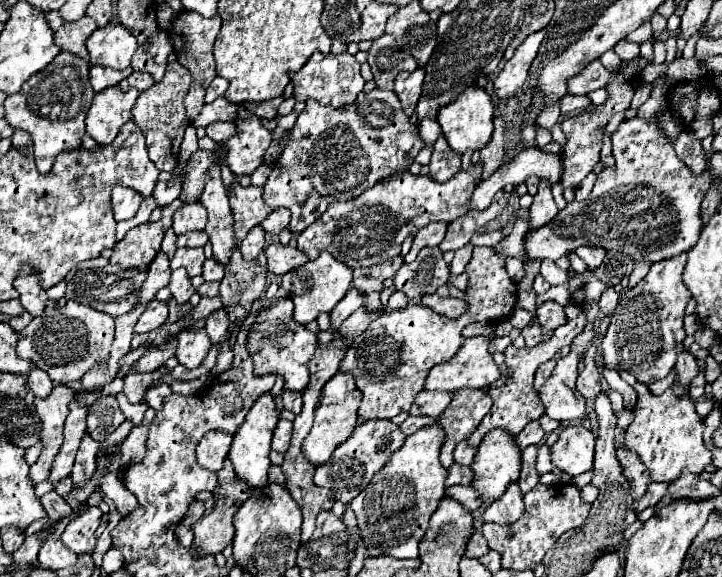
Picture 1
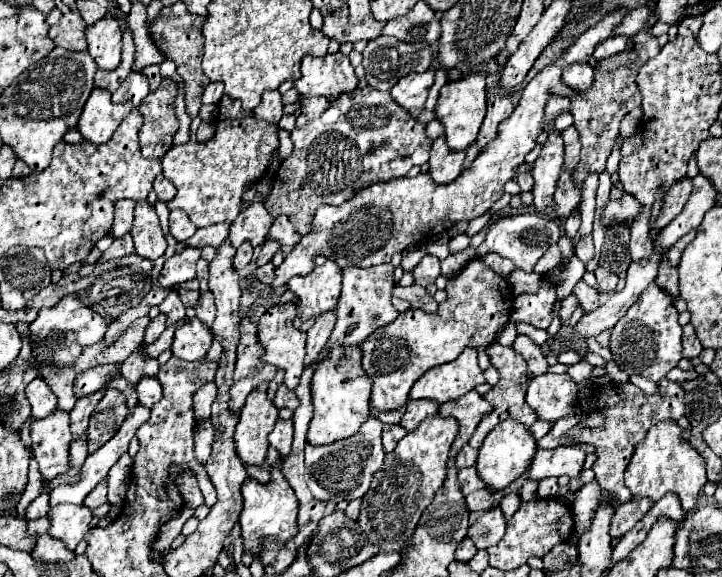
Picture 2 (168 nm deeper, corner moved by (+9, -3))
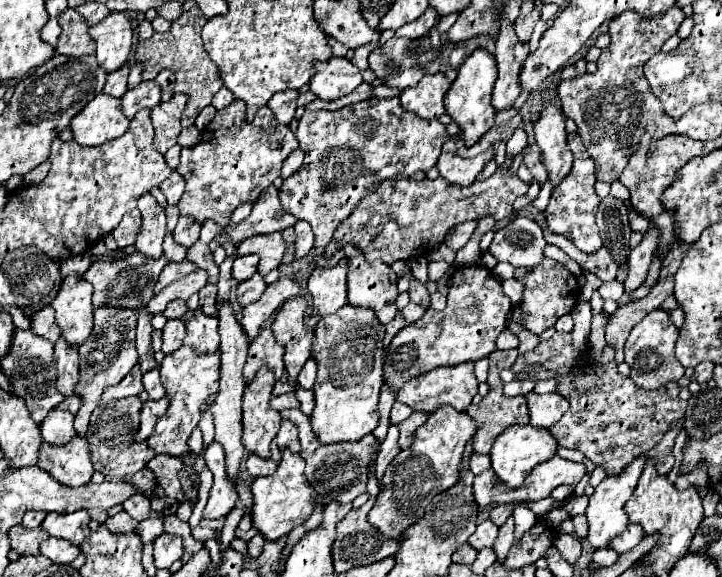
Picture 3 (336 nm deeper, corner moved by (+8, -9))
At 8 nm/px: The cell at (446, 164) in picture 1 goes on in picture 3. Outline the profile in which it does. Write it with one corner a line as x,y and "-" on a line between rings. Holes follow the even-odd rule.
449,139
441,149
437,169
439,175
445,177
445,181
451,185
471,185
489,159
493,159
493,149
487,149
485,153
473,159
463,159
455,153
455,141

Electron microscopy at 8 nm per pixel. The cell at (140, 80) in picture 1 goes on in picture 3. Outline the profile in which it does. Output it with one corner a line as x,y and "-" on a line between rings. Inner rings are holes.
141,81
135,89
129,89
121,97
121,113
127,119
133,119
137,111
141,109
151,109
161,103
161,89
157,87
155,81

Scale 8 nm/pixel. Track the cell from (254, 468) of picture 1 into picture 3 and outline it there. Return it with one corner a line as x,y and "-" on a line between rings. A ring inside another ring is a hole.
261,367
255,379
245,387
243,395
243,445
249,453
269,459
269,445
279,431
281,415
271,409
271,389
275,385
273,371

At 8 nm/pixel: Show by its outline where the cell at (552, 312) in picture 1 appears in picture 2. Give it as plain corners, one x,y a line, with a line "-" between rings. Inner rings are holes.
542,279
542,285
536,293
514,297
510,321
528,323
538,329
548,329
554,317
554,305
556,305
556,285

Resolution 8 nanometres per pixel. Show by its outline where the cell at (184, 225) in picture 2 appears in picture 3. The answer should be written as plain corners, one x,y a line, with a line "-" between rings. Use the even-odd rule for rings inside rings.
181,215
177,221
177,227
173,231
173,237
179,245
191,247
199,239
199,231
201,231
201,225
197,225
197,221
193,217

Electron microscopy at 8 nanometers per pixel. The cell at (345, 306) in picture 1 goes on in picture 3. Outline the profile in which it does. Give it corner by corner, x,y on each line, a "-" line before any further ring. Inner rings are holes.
307,359
307,363
303,365
301,373
299,373
299,385
305,387
305,389
311,389
313,387
313,381
315,381
315,369
317,369
317,363
313,359

